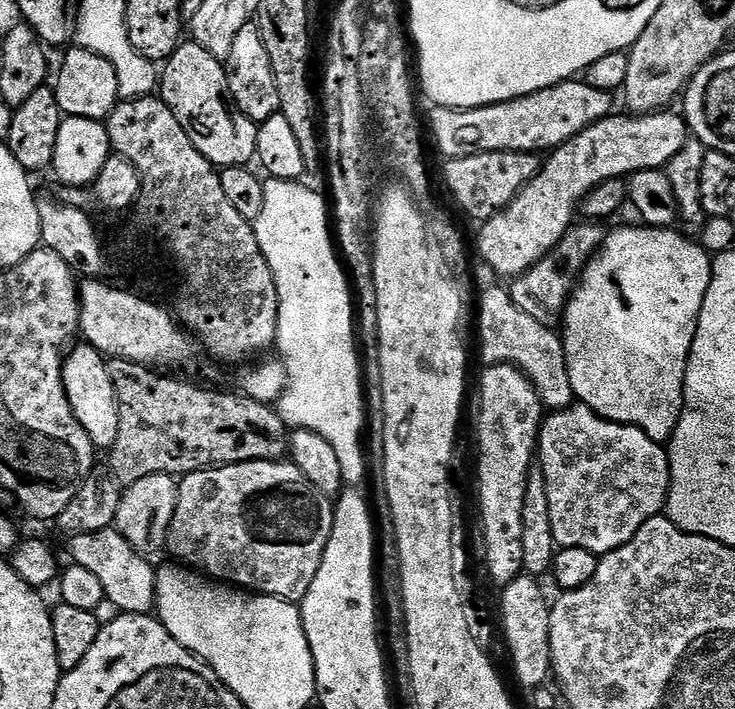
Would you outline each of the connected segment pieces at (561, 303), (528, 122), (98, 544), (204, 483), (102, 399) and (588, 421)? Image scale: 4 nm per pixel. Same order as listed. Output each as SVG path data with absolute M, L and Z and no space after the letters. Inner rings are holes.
M580 222L569 228L558 244L551 248L530 271L511 281L510 291L514 306L518 306L518 310L526 310L526 314L530 314L530 318L538 322L549 326L559 325L562 320L561 313L568 303L572 289L580 279L580 273L604 240L606 232L600 228L603 227L596 222Z
M573 78L501 104L487 104L481 108L433 107L428 120L426 116L426 128L431 143L432 140L436 143L444 158L498 150L547 154L594 122L613 115L612 99L613 93L594 90L594 86L585 84L583 79Z
M115 527L103 528L71 537L67 541L71 563L86 566L97 578L102 578L104 599L114 602L122 614L147 616L156 606L156 568L145 553L137 552Z
M255 460L241 464L221 464L218 468L204 468L201 472L192 472L179 481L176 490L176 509L170 522L166 552L173 561L179 562L217 582L223 582L261 596L273 596L279 600L299 602L303 600L306 590L310 590L310 582L314 582L314 574L318 574L318 566L322 566L322 558L326 550L326 542L330 542L332 529L333 505L320 495L310 482L306 482L306 474L298 470L290 462L284 460Z
M83 342L77 343L76 346L77 348L69 356L67 353L62 360L66 398L74 410L74 418L78 418L78 422L86 430L93 449L110 450L120 433L120 415L114 394L114 382L110 382L108 365L98 350Z
M579 402L545 415L540 426L538 467L546 482L551 530L559 547L590 550L597 556L618 550L638 534L647 520L661 515L668 502L670 462L667 447L651 440L641 428L610 422Z

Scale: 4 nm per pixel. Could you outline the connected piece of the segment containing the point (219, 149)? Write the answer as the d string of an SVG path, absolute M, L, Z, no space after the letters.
M195 42L181 43L174 54L163 61L158 76L158 96L170 106L174 118L186 130L186 138L217 169L243 168L257 159L258 125L242 114L228 95L226 70L210 50Z

